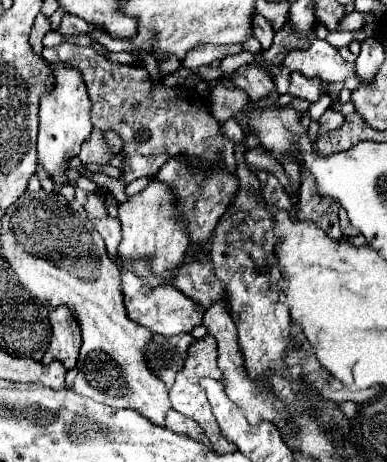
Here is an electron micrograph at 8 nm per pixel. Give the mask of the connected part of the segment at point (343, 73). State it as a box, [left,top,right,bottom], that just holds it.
[283,38,371,92]

